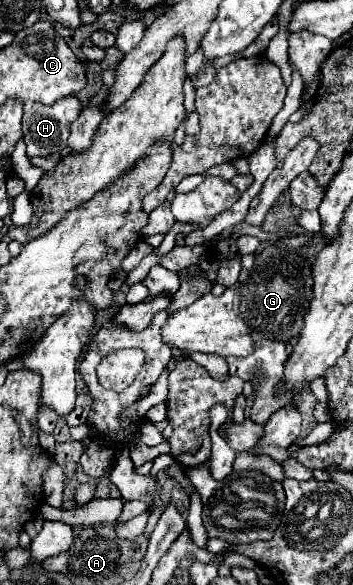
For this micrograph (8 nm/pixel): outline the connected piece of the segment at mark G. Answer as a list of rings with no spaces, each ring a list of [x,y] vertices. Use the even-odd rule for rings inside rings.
[[[283,238],[265,240],[263,244],[265,246],[255,252],[253,268],[243,270],[239,280],[221,296],[205,294],[189,308],[173,312],[161,328],[163,342],[181,350],[243,358],[251,354],[261,340],[291,342],[299,338],[313,296],[313,264],[305,256],[293,254],[293,250],[283,244]]]

